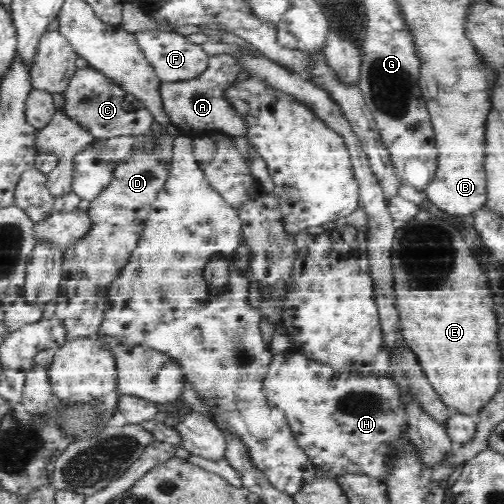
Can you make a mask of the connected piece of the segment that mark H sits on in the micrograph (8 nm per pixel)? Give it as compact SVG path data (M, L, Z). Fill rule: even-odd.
M288 350L278 352L278 354L272 353L266 377L262 380L262 392L264 393L264 397L266 397L267 405L270 406L271 409L278 409L279 412L282 412L283 420L286 421L287 428L292 431L298 446L302 447L302 450L305 451L316 466L333 474L335 478L344 475L366 475L368 478L372 478L379 483L384 484L385 480L395 469L395 462L405 455L405 448L410 446L408 433L409 414L407 414L407 406L405 406L405 402L403 402L404 395L401 387L392 379L390 373L385 373L384 375L373 373L368 374L368 376L350 374L350 372L346 372L346 370L341 370L340 368L334 369L328 362L308 358L306 355L296 350Z

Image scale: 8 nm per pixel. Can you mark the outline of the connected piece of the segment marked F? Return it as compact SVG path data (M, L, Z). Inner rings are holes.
M174 30L169 32L146 31L136 34L138 45L141 46L145 57L150 61L162 83L192 79L202 74L208 66L209 56L205 53L203 46L193 44L188 37L176 33Z

